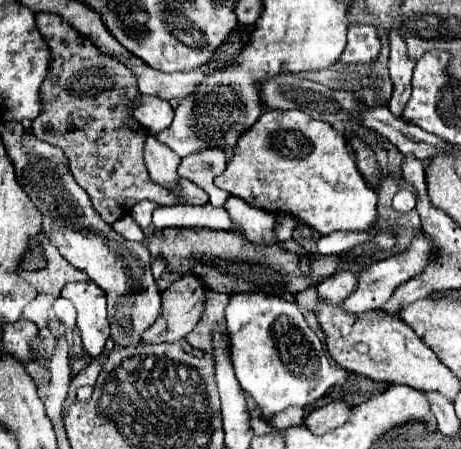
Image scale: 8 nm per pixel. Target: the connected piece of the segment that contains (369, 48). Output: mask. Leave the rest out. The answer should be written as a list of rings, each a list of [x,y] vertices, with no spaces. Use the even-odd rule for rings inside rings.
[[[351,23],[347,31],[347,47],[339,57],[339,63],[371,63],[379,57],[381,41],[377,35],[375,25],[363,25],[363,23]]]

